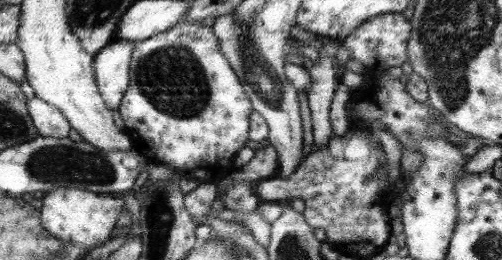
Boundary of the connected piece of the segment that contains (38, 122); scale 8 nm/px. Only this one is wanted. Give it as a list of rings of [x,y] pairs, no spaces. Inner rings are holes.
[[[37,97],[29,100],[29,105],[35,128],[39,128],[43,137],[62,139],[68,136],[72,125],[58,108]]]

